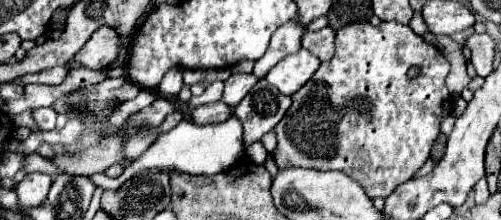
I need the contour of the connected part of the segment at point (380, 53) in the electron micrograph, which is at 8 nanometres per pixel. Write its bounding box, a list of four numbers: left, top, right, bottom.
[273,21,453,199]

